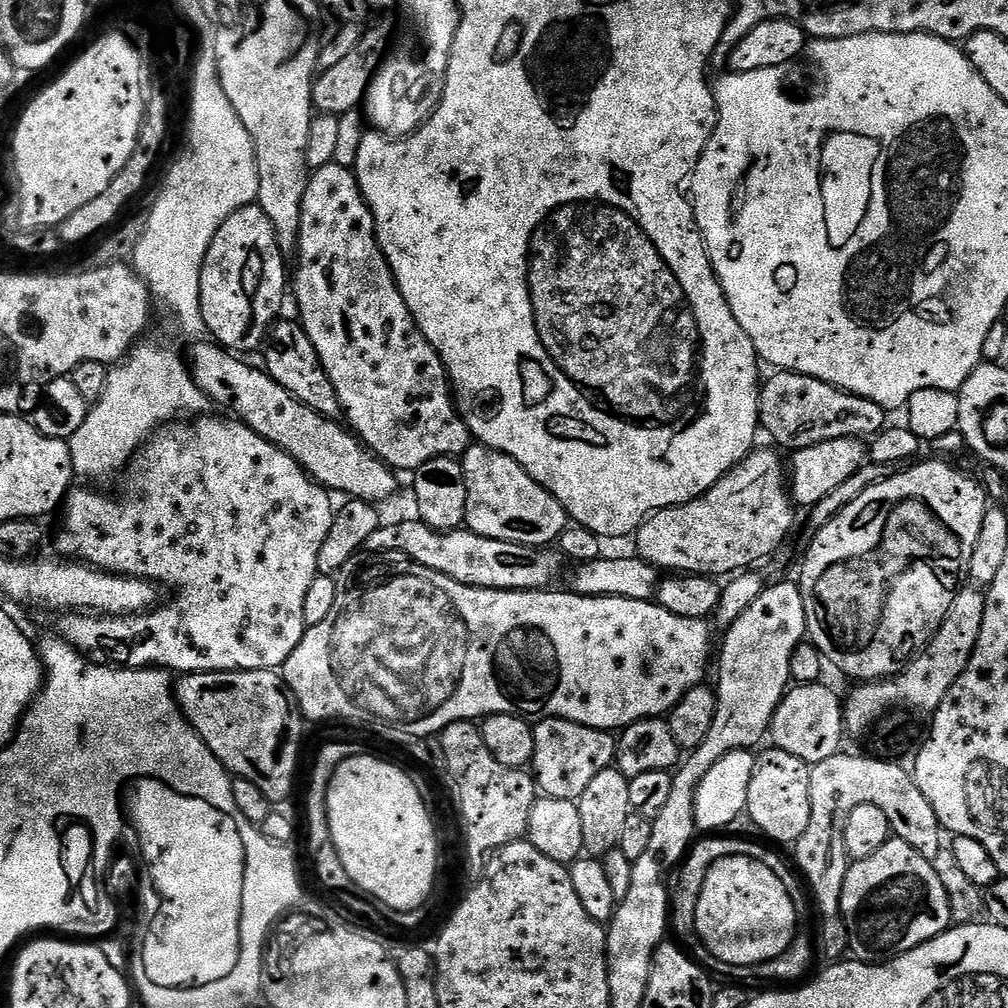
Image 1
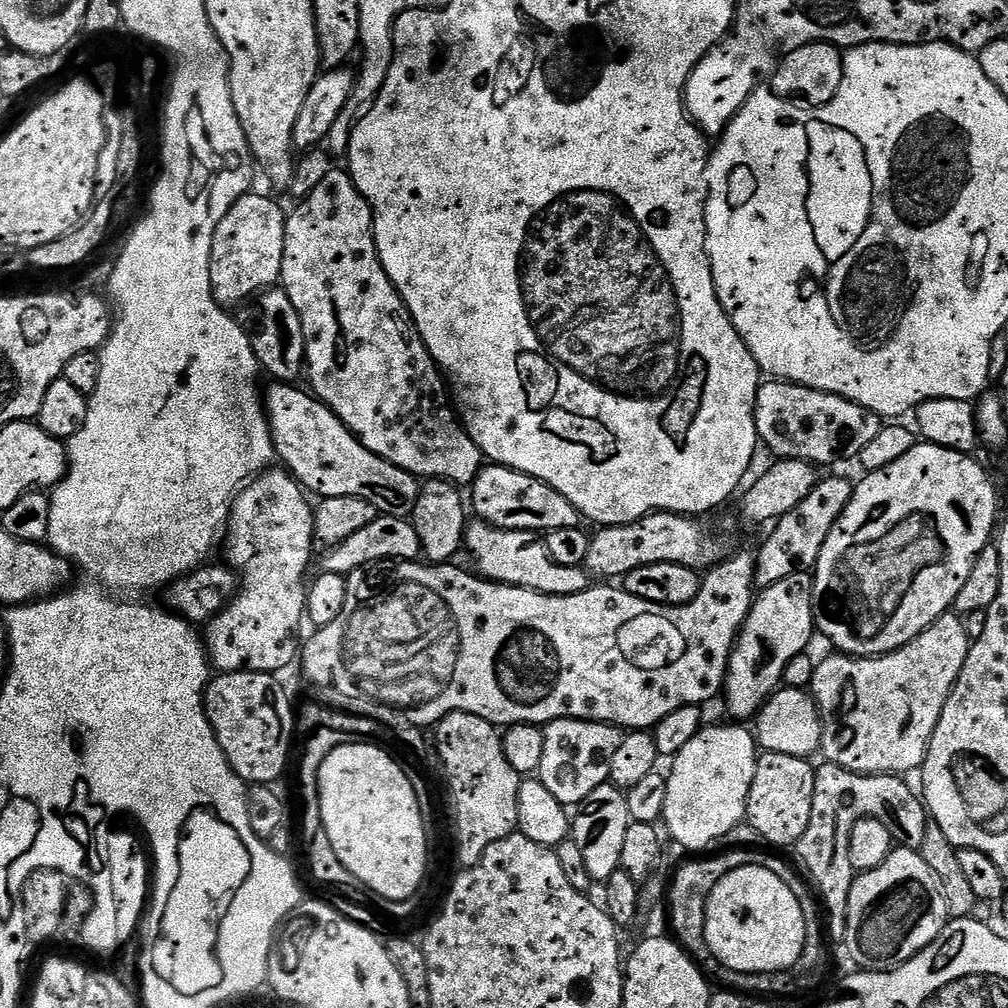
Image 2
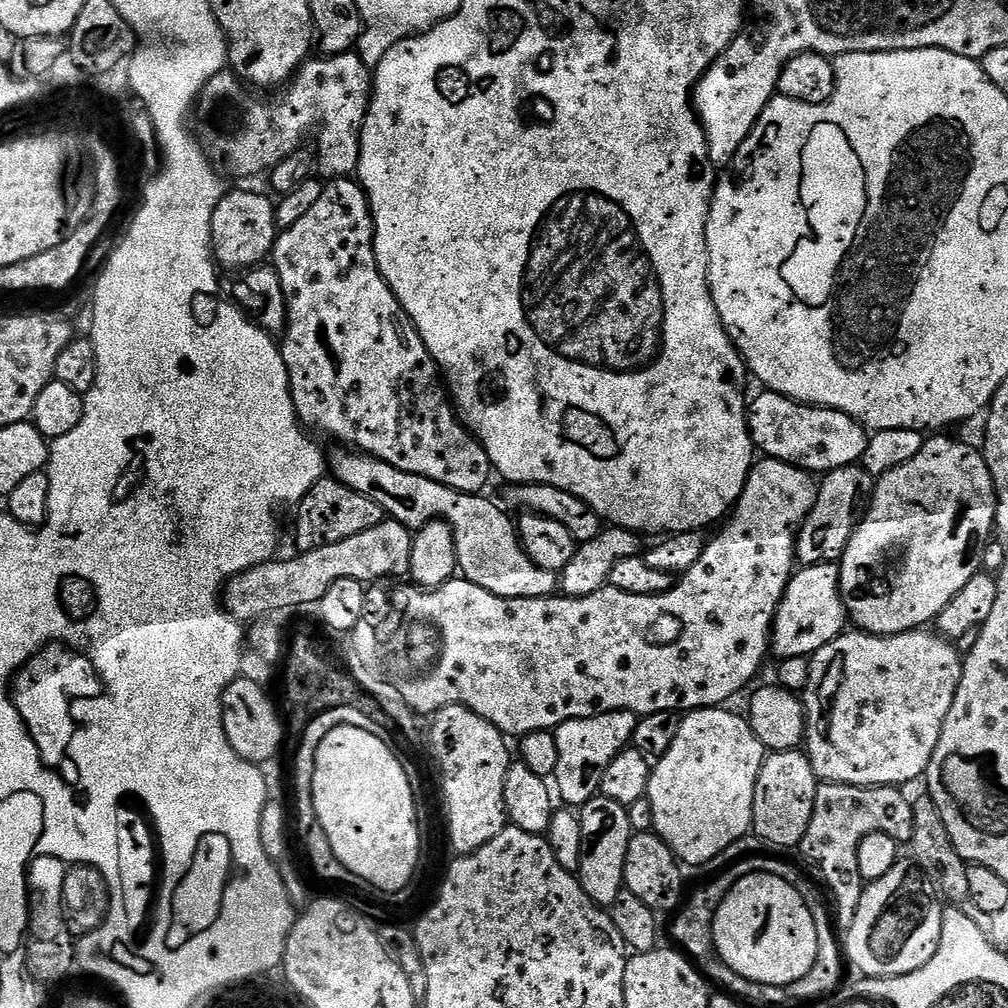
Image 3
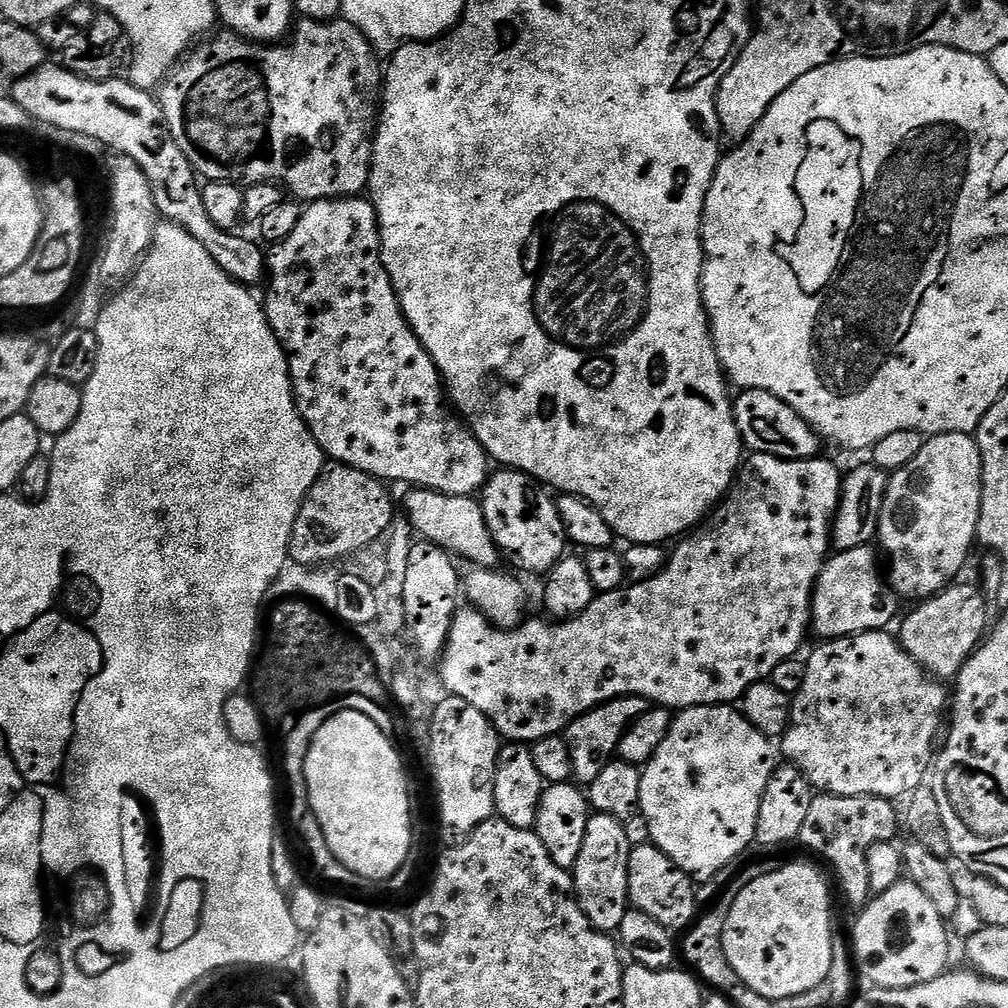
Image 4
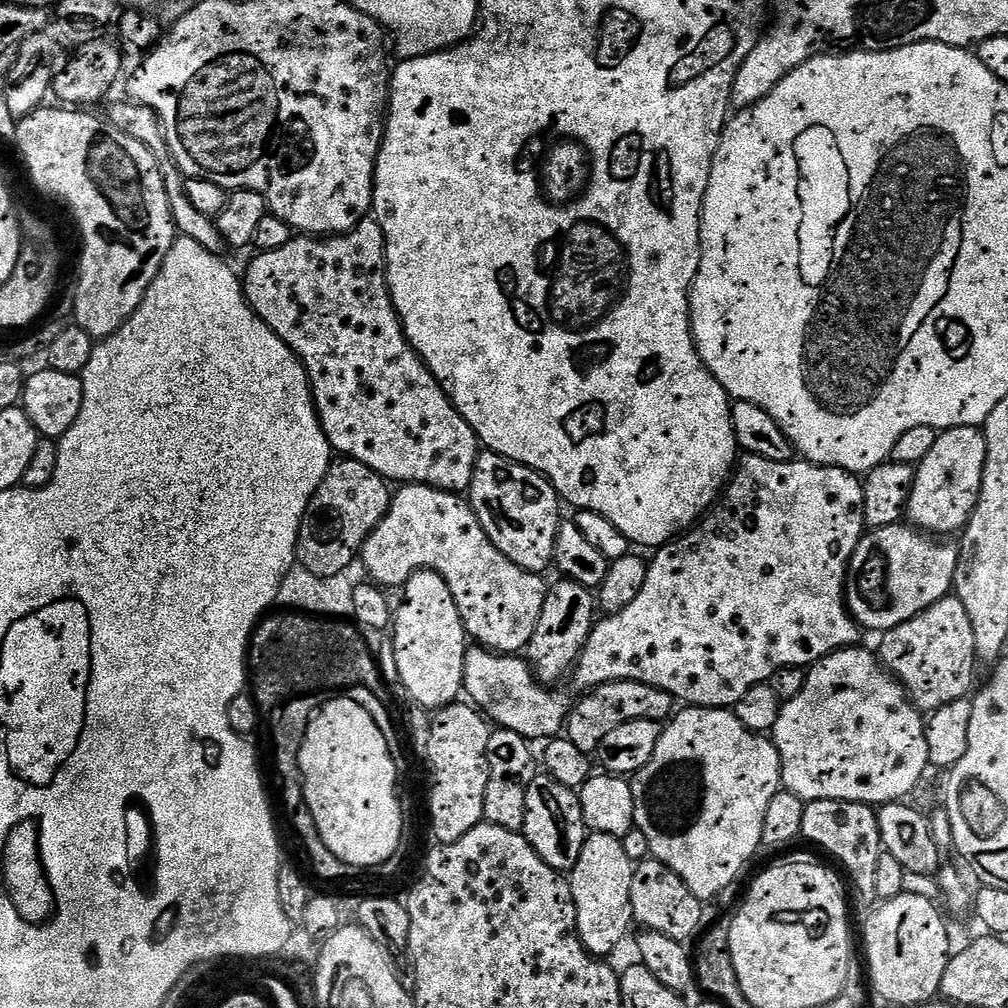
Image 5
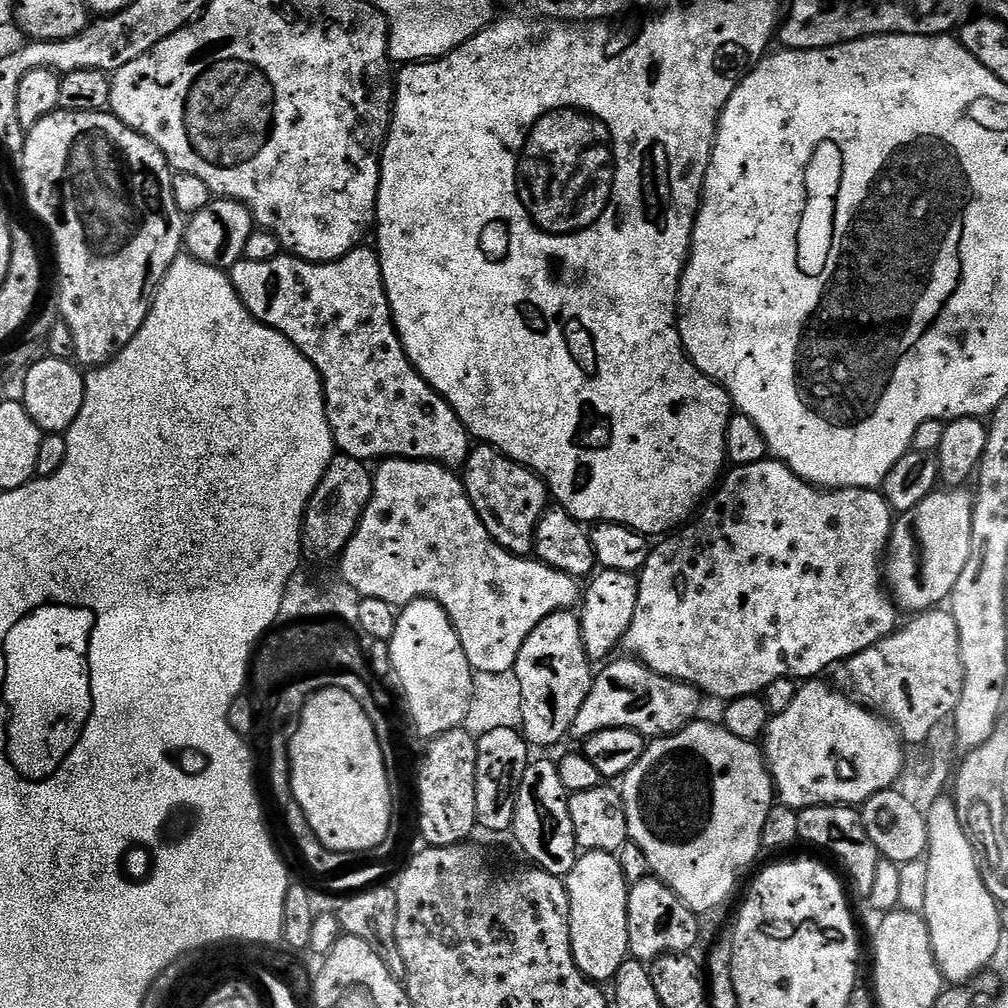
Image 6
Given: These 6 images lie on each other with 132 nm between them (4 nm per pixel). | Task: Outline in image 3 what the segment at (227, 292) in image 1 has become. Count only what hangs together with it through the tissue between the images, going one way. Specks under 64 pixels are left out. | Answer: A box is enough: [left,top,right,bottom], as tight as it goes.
[212,190,277,270]

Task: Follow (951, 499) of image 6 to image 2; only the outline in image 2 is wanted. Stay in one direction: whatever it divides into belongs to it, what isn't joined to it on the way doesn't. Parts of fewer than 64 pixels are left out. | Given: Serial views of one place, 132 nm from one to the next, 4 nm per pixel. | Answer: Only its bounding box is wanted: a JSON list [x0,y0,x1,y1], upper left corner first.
[723,572,814,717]

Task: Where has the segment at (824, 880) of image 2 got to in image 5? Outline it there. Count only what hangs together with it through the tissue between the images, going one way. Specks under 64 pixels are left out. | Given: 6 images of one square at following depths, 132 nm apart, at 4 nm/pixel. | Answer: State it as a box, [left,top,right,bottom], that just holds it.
[802,800,882,910]

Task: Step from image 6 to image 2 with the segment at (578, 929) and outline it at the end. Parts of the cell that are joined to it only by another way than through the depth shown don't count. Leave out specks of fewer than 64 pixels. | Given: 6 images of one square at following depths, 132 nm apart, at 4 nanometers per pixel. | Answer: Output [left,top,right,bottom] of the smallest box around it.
[571,782,633,882]

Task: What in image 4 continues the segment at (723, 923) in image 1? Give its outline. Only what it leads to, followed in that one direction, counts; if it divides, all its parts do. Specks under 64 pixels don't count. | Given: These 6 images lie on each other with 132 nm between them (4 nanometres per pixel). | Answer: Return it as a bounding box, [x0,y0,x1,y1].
[722,864,838,1000]

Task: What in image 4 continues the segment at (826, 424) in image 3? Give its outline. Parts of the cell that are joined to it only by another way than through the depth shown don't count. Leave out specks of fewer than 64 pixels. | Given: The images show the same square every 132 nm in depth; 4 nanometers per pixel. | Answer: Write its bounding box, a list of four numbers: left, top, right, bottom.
[732,388,821,460]

